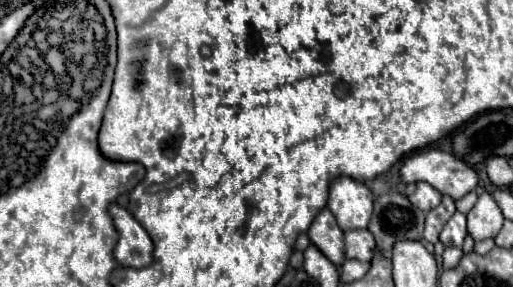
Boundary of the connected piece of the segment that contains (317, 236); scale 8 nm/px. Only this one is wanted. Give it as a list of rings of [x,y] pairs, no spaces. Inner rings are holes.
[[[323,208],[311,228],[307,230],[311,244],[317,246],[335,266],[341,266],[345,262],[345,248],[343,248],[343,230],[337,226],[335,216],[329,208]]]

